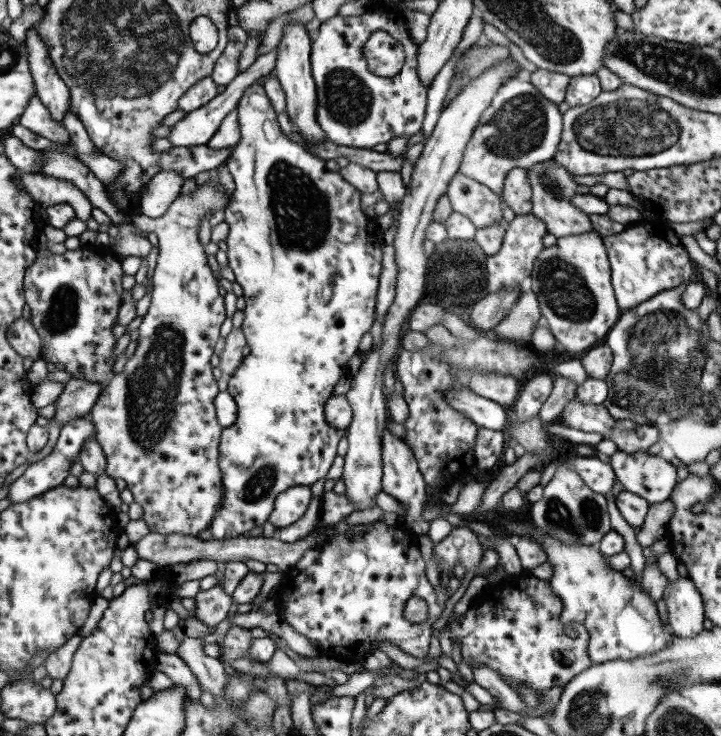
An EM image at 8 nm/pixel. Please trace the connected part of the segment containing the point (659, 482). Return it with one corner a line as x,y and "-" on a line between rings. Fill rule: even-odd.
619,450
609,457
614,478
617,479
623,490
637,494
637,497
645,499
649,505
657,504
669,499
676,482
676,466
665,462
658,455
649,456
647,452
625,453

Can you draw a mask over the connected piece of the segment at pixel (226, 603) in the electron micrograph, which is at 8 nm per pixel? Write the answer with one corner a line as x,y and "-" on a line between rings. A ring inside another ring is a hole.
216,584
209,590
200,591
193,600
195,618
205,626
213,627
227,616
232,603
221,584

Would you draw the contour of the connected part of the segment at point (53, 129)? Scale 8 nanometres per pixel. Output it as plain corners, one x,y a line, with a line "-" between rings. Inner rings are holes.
36,92
29,98
29,104
23,110
19,120
21,126
25,126
33,134
43,136
43,138
47,138
51,142
63,145
67,145
70,142
70,136
65,127
60,122
51,120
51,114
48,114
45,106
40,104

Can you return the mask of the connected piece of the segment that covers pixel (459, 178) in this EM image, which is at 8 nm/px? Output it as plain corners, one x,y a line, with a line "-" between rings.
461,172
451,177
446,195
452,210
466,216
476,229
502,221
499,195

